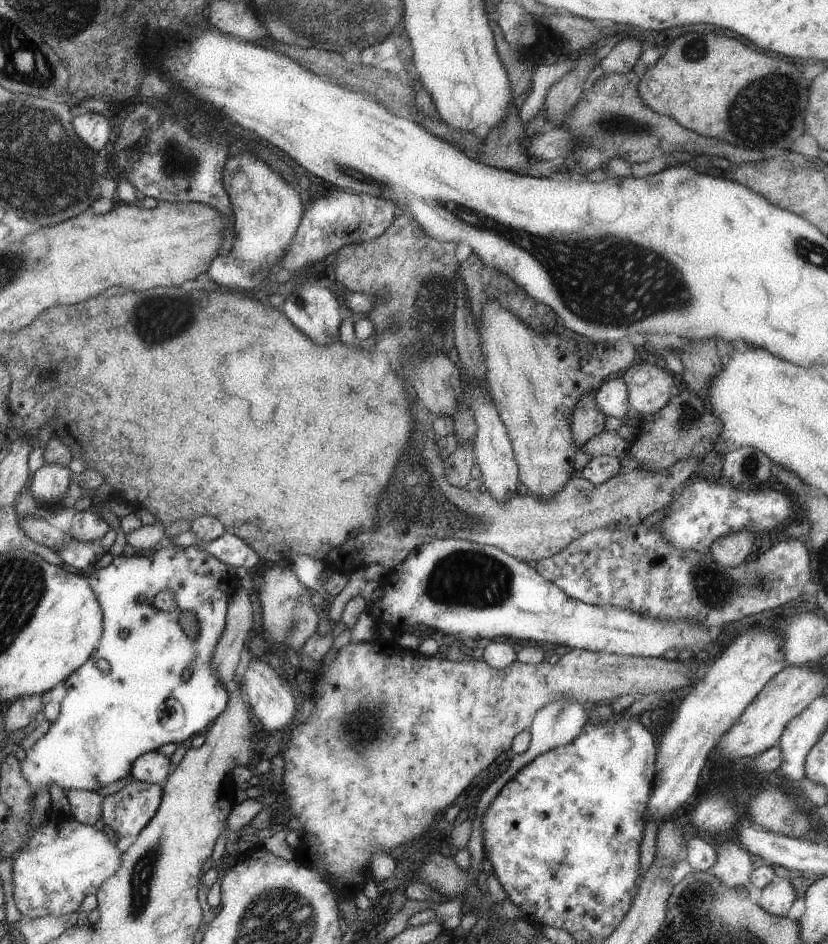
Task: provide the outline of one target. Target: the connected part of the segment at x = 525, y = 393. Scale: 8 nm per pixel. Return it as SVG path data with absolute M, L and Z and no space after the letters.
M488 299L482 307L482 314L477 319L477 330L480 336L479 348L485 358L487 370L487 392L493 398L491 402L506 428L518 470L518 480L533 497L547 501L559 493L574 474L572 464L577 448L572 437L571 420L578 398L585 393L595 392L609 374L629 369L629 364L636 361L635 350L627 337L623 337L623 342L601 344L599 348L595 348L595 354L591 354L589 348L579 350L573 340L563 340L557 334L543 335L531 330L492 299Z

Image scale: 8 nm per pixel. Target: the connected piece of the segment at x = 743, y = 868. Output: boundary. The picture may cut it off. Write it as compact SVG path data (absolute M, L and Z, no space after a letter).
M729 840L712 847L716 852L716 859L706 871L715 875L725 886L747 885L752 873L752 862L747 852Z

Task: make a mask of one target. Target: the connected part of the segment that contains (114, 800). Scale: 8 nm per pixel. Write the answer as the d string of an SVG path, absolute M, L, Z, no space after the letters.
M131 780L120 791L105 797L102 820L120 837L137 836L156 813L162 795L161 784Z

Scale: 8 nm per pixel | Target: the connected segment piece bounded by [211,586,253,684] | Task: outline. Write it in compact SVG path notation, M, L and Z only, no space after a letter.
M237 587L235 594L229 596L229 608L226 610L226 624L222 636L215 646L211 666L220 681L231 684L235 677L235 666L239 654L245 646L245 638L252 629L253 610L249 593L243 587Z

